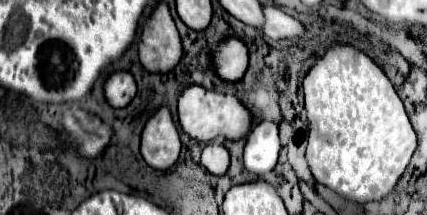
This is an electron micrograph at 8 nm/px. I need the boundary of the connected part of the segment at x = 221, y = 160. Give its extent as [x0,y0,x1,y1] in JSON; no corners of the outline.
[200,143,230,175]

